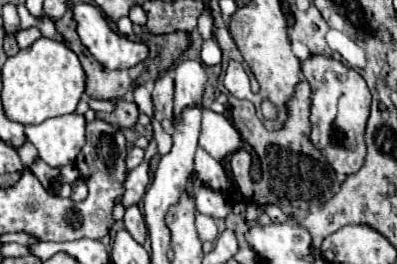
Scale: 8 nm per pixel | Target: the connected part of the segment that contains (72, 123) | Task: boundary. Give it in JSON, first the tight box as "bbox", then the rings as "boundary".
{"bbox":[25,114,85,168],"boundary":[[[79,114],[51,118],[37,126],[25,126],[25,134],[43,162],[61,168],[73,164],[85,144],[85,118]]]}

